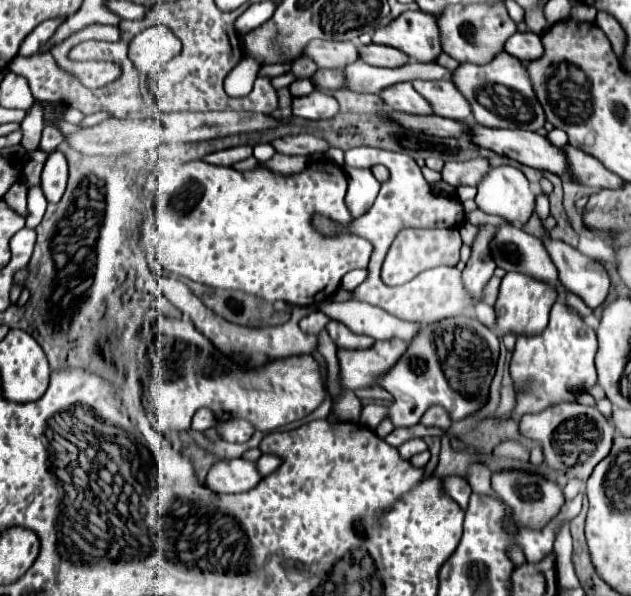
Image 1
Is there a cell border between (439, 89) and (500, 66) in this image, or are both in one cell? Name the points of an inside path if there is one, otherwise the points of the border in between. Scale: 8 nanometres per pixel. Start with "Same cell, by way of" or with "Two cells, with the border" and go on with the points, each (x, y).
Two cells, with the border (452, 79), (452, 82), (454, 82), (454, 84), (458, 87), (458, 90), (460, 90), (460, 92), (468, 99), (469, 105), (472, 107), (472, 120)

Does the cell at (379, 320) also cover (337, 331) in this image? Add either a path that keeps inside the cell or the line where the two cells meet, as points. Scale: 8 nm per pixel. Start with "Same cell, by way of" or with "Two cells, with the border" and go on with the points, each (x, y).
Two cells, with the border (331, 319), (337, 320), (338, 322), (345, 324), (354, 334), (372, 337), (375, 341)

